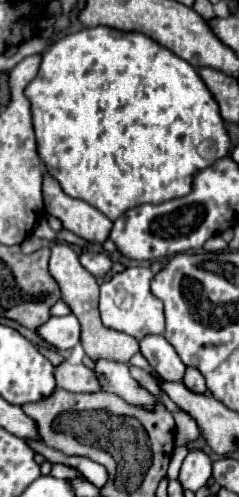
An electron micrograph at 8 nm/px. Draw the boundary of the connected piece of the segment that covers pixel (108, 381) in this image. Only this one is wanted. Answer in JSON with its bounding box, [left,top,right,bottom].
[95,360,159,410]

